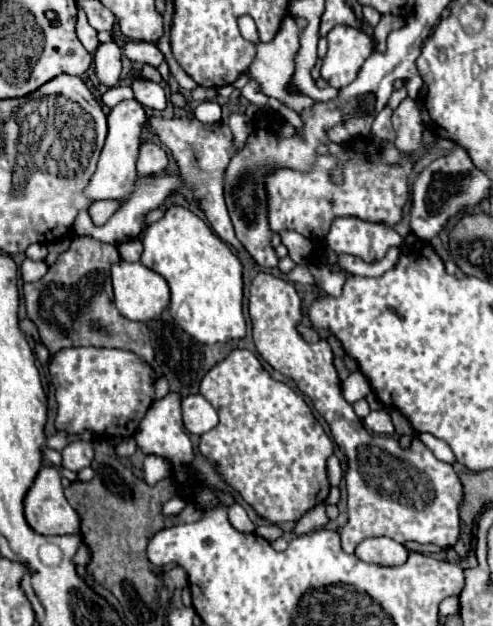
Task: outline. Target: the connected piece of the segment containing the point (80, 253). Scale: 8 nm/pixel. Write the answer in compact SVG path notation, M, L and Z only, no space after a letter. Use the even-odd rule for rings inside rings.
M89 236L71 240L67 252L59 254L57 262L49 266L47 274L31 284L23 286L27 316L37 324L41 342L49 348L49 352L57 352L59 348L71 346L103 346L103 348L121 348L131 350L143 356L147 362L153 360L153 346L149 338L149 328L143 322L127 320L113 302L111 288L111 266L119 262L121 256L117 246L103 244ZM91 324L101 324L107 334L93 332Z

